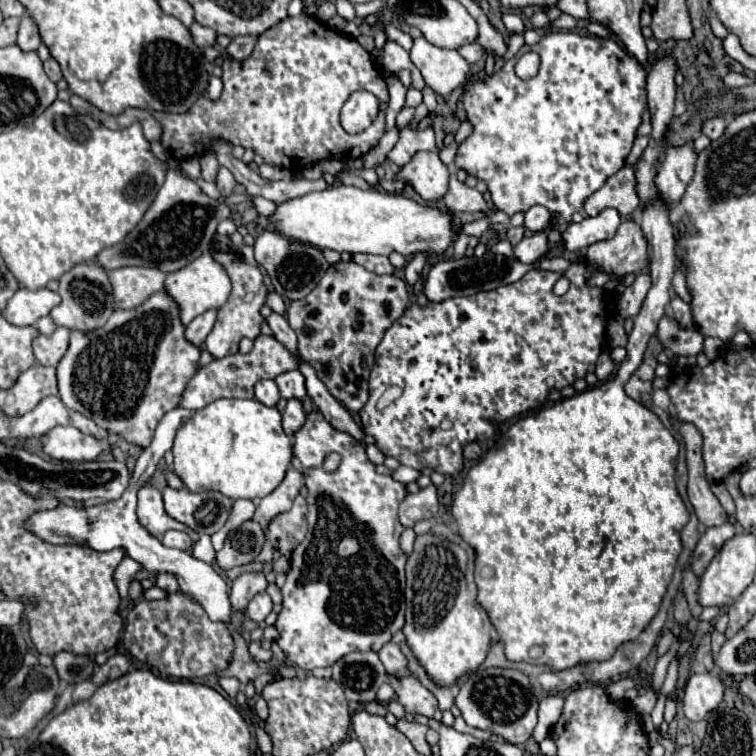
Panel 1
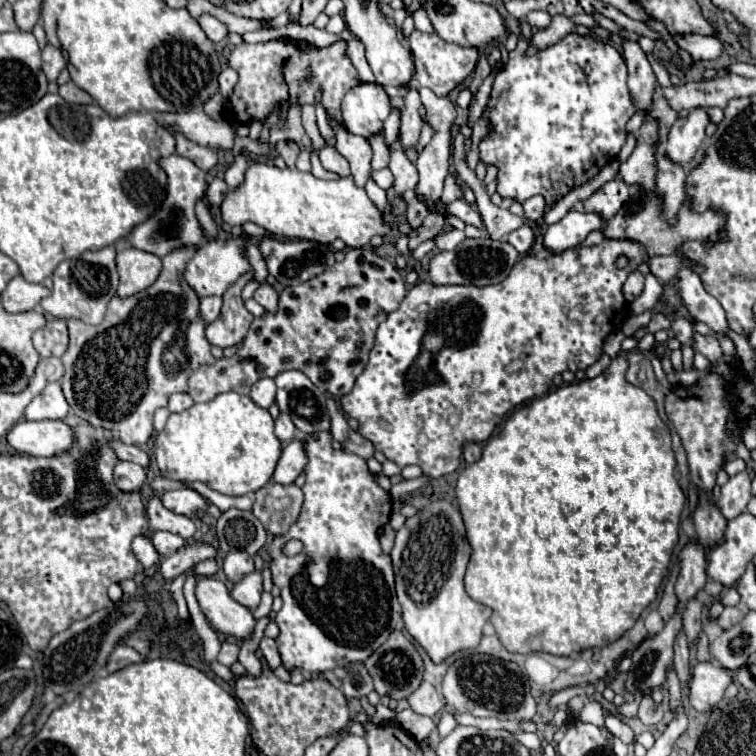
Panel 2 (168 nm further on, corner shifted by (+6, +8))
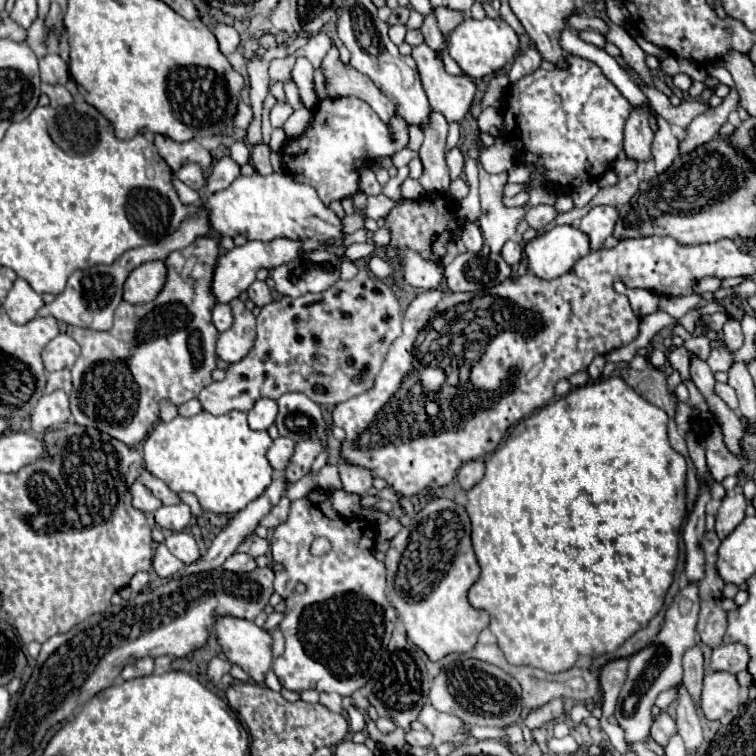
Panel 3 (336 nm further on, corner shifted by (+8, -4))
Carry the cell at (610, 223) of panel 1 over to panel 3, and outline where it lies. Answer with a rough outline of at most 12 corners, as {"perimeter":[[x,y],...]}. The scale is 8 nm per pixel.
{"perimeter":[[555,226],[523,248],[541,280],[569,272],[587,256],[589,238]]}

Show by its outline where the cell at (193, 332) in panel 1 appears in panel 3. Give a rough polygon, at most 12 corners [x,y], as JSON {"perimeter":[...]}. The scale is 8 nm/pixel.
{"perimeter":[[217,304],[213,310],[213,324],[225,332],[233,324],[229,304]]}

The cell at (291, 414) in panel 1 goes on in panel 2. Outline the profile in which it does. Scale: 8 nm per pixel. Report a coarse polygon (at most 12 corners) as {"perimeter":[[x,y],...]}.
{"perimeter":[[285,412],[275,420],[275,436],[285,442],[297,436],[297,428]]}

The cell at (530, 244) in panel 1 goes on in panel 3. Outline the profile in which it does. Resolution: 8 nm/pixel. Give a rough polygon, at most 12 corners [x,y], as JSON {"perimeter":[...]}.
{"perimeter":[[507,240],[501,256],[509,266],[519,264],[523,248]]}

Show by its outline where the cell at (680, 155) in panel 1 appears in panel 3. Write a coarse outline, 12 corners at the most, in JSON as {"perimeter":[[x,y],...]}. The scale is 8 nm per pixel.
{"perimeter":[[735,88],[687,128],[681,154],[709,142],[741,106]]}

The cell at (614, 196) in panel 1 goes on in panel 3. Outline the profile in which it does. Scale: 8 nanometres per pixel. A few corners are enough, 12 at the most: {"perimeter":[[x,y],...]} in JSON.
{"perimeter":[[595,206],[581,218],[579,230],[591,250],[603,248],[613,234],[617,210]]}

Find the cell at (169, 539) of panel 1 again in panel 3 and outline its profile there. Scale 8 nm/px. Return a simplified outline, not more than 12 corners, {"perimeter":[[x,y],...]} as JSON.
{"perimeter":[[165,544],[153,556],[153,568],[159,578],[171,578],[183,570]]}

